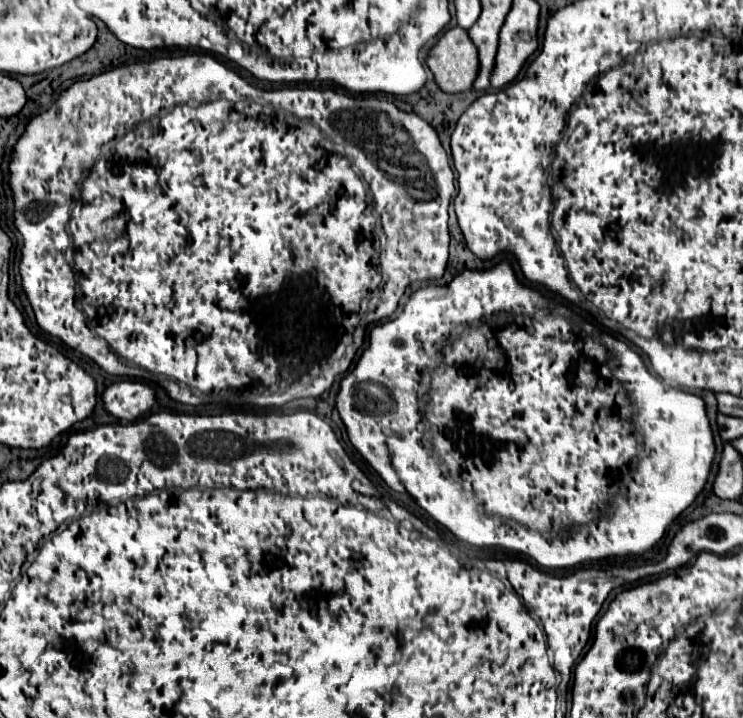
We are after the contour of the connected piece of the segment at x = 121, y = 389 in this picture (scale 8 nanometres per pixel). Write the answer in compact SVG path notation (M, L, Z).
M122 380L108 386L102 394L106 410L122 420L136 420L156 404L156 390L150 384Z

